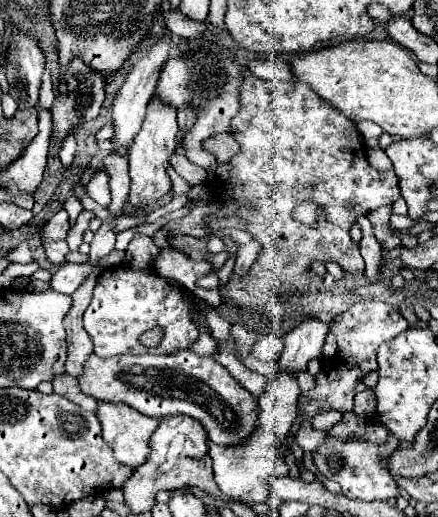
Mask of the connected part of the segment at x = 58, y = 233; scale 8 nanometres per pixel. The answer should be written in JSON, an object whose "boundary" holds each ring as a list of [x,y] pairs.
{"boundary":[[[59,210],[57,214],[53,214],[45,226],[41,228],[39,232],[39,238],[41,238],[41,244],[47,242],[47,240],[65,240],[67,236],[67,230],[69,230],[69,216],[65,210]]]}

